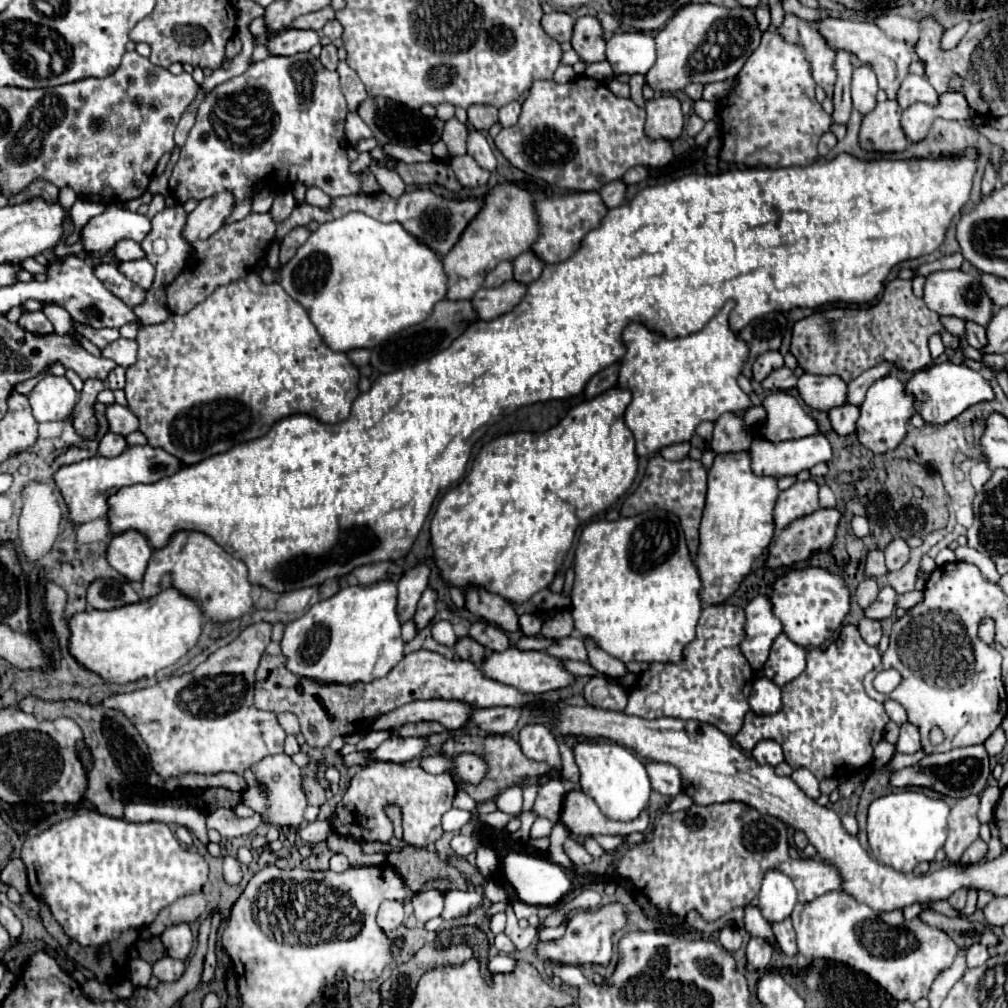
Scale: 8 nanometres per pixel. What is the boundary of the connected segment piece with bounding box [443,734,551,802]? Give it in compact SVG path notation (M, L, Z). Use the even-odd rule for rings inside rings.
M491 734L491 736L485 736L485 738L481 738L481 736L459 736L459 738L447 740L445 746L443 746L443 752L445 752L447 758L453 758L453 756L463 754L463 752L471 752L471 754L477 754L477 756L485 758L485 762L487 762L485 780L481 784L469 784L469 782L459 784L459 790L465 790L477 802L493 800L503 788L515 786L525 778L539 778L539 776L547 776L551 772L551 768L547 764L533 762L527 756L523 756L521 746L515 740L511 740L511 736L497 736L497 734Z

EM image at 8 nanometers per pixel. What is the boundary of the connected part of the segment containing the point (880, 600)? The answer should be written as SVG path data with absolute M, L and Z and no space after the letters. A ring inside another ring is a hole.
M885 586L885 588L881 588L877 600L865 608L865 618L885 620L893 614L895 606L897 606L897 592L891 586Z

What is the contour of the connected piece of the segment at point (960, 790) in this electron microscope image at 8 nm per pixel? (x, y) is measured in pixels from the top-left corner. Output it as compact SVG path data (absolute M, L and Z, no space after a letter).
M979 744L979 746L971 746L971 748L955 748L955 750L943 752L943 754L929 754L913 766L893 772L893 776L889 778L889 786L893 786L893 788L921 786L921 788L931 788L943 796L967 798L971 794L981 794L983 788L987 786L989 776L991 776L989 756L985 752L985 746Z

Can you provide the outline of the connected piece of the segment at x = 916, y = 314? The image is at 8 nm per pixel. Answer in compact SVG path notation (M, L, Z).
M893 278L887 282L881 300L869 308L829 306L799 320L793 326L791 354L807 374L837 374L845 382L855 380L861 372L881 362L891 362L899 370L915 372L933 364L927 342L931 334L941 330L939 314L929 310L925 302L913 294L911 280Z

